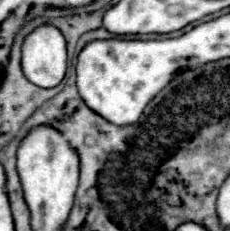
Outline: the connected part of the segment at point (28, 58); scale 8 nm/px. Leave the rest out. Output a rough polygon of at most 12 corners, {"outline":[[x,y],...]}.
{"outline":[[52,24],[22,44],[22,72],[42,88],[66,74],[66,42]]}

